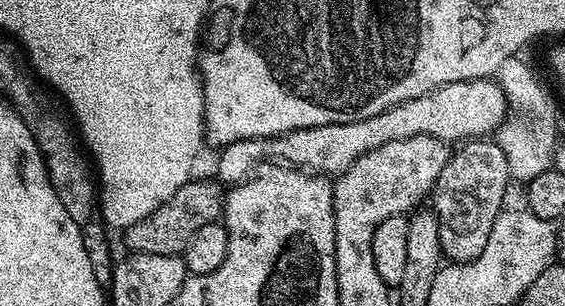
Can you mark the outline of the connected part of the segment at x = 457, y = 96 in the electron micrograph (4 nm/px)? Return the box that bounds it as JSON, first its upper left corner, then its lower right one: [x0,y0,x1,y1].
[217,78,507,184]

